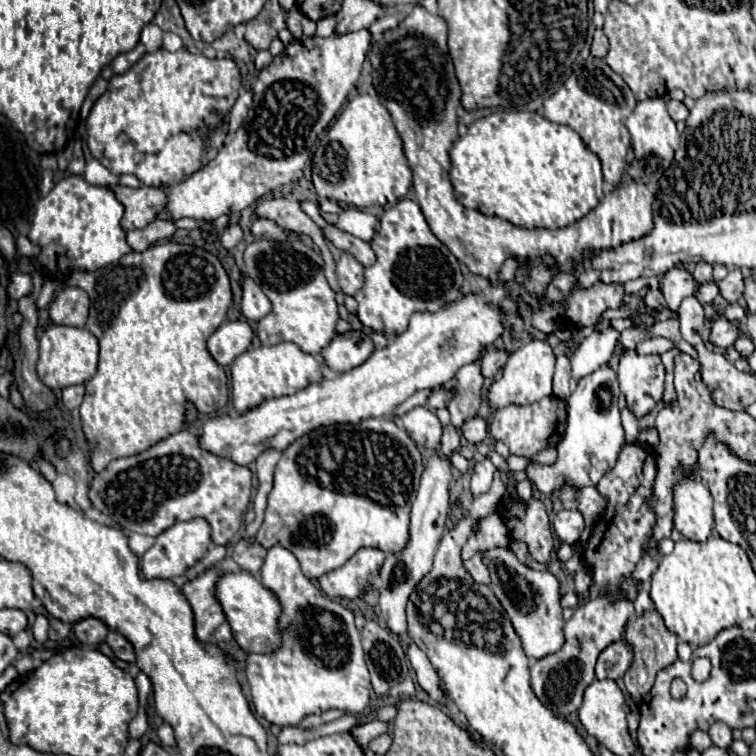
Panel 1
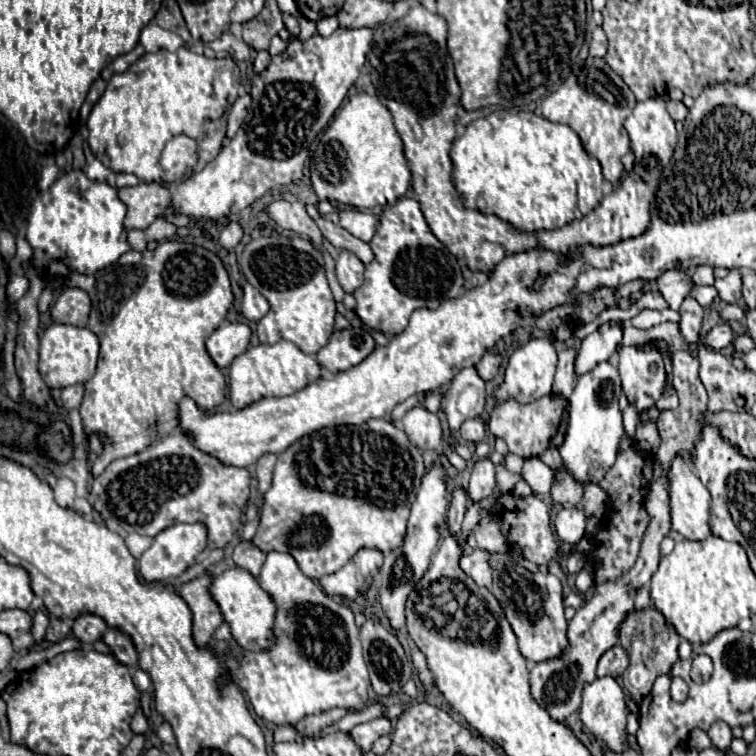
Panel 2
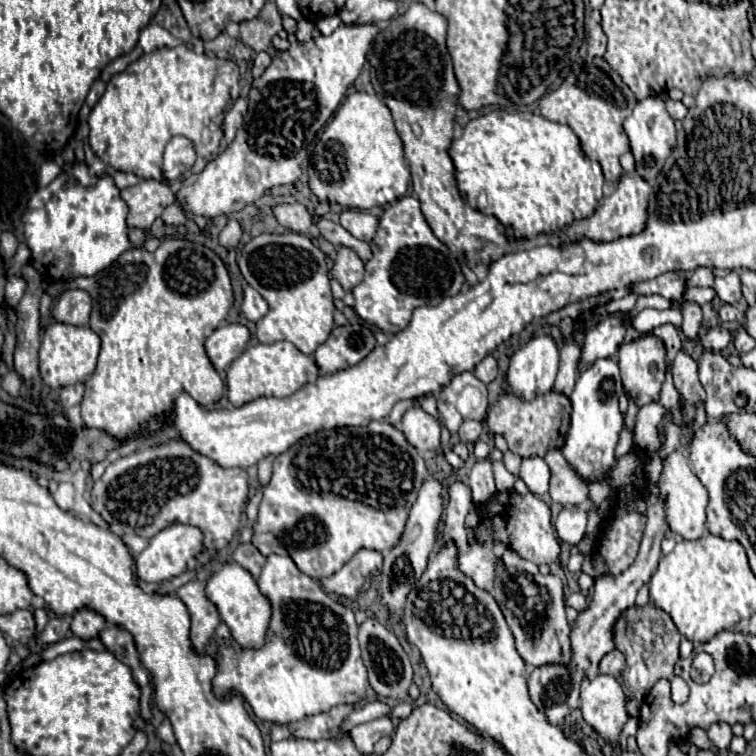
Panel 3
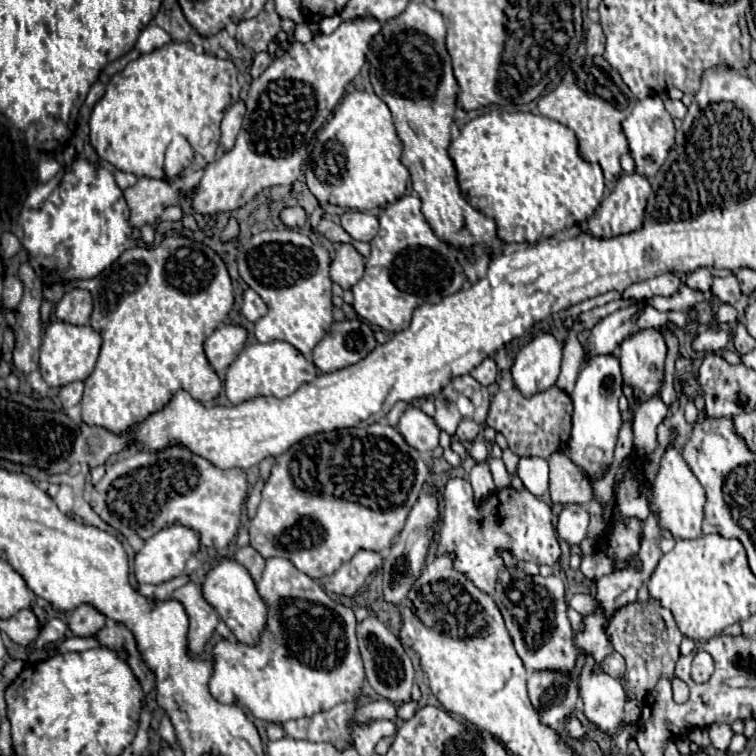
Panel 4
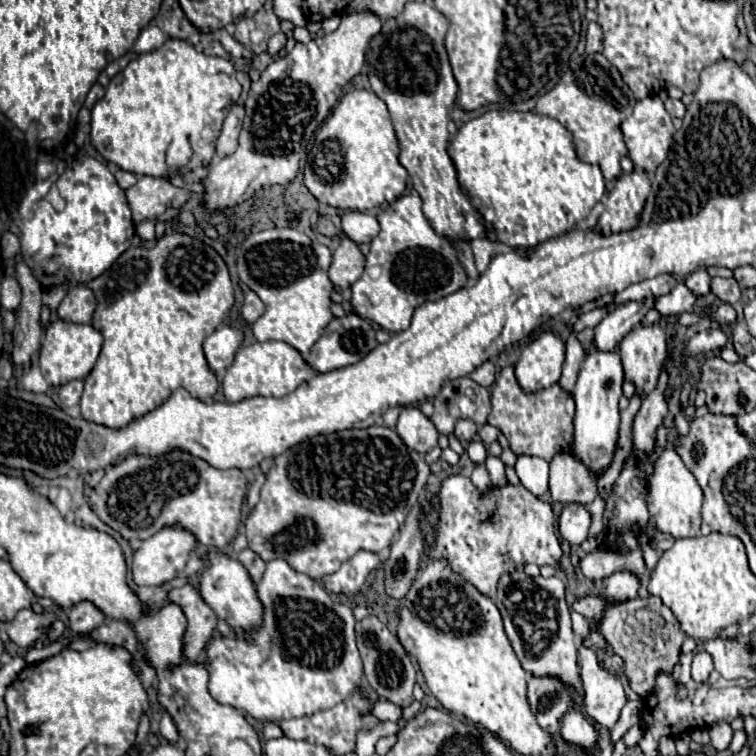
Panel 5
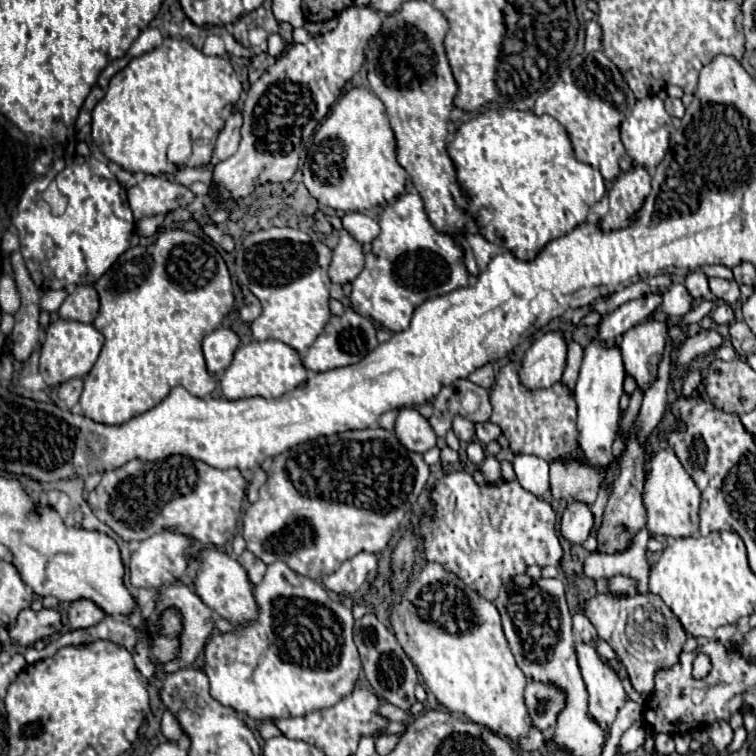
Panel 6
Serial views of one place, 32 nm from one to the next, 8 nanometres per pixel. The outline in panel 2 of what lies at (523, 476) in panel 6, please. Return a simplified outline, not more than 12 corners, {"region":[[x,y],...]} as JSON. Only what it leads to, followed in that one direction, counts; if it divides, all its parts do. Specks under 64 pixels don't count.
{"region":[[526,462],[522,474],[536,494],[548,494],[556,472]]}

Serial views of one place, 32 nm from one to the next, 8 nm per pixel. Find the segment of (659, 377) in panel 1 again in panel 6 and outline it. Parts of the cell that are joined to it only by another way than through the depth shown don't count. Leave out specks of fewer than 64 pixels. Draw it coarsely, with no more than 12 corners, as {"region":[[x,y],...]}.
{"region":[[646,320],[620,342],[624,370],[646,392],[658,374],[666,324]]}

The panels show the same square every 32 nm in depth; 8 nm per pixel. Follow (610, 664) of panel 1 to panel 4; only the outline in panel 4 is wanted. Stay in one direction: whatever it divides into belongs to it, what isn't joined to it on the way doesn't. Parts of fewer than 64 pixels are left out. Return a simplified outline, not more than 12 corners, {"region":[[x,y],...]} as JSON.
{"region":[[612,652],[602,660],[602,672],[620,678],[624,658]]}

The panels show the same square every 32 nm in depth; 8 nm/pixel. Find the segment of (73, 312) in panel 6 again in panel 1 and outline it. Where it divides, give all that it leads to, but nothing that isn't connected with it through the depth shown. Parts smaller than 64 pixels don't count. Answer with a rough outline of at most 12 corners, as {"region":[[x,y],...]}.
{"region":[[68,286],[50,302],[52,324],[84,328],[90,300]]}

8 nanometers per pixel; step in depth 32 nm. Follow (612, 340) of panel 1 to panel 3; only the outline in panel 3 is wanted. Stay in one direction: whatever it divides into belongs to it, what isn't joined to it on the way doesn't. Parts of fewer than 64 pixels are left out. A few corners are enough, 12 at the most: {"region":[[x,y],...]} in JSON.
{"region":[[608,318],[588,332],[578,372],[592,360],[614,356],[628,322]]}

